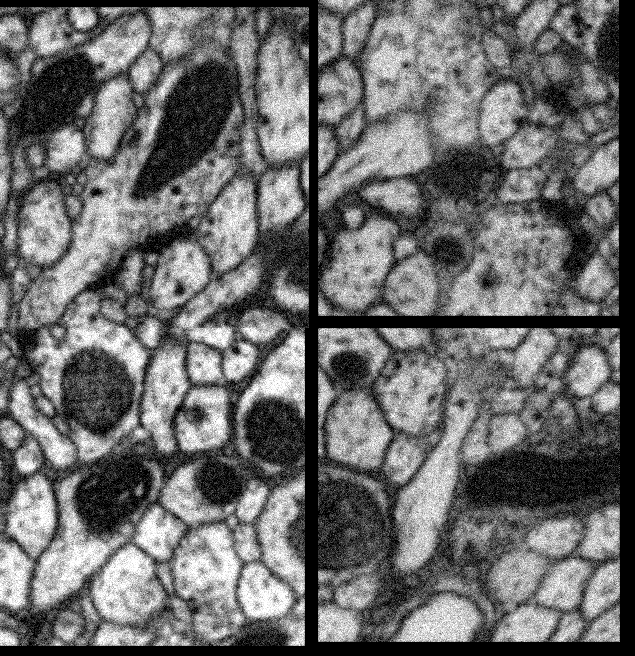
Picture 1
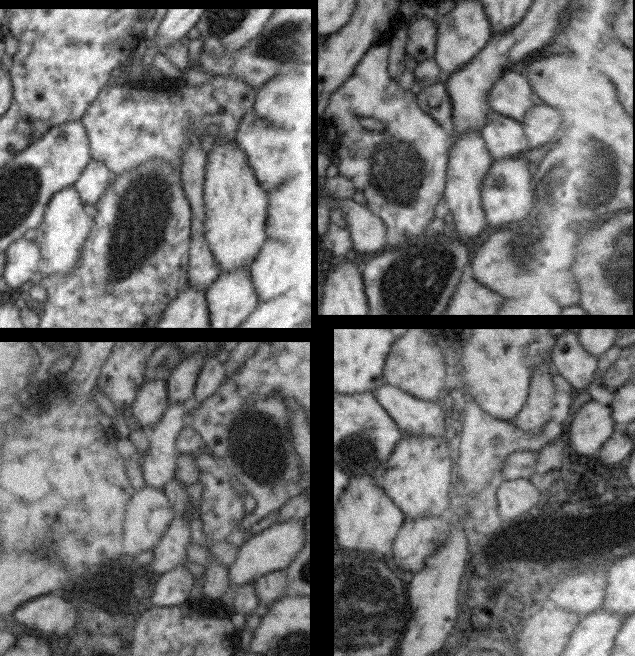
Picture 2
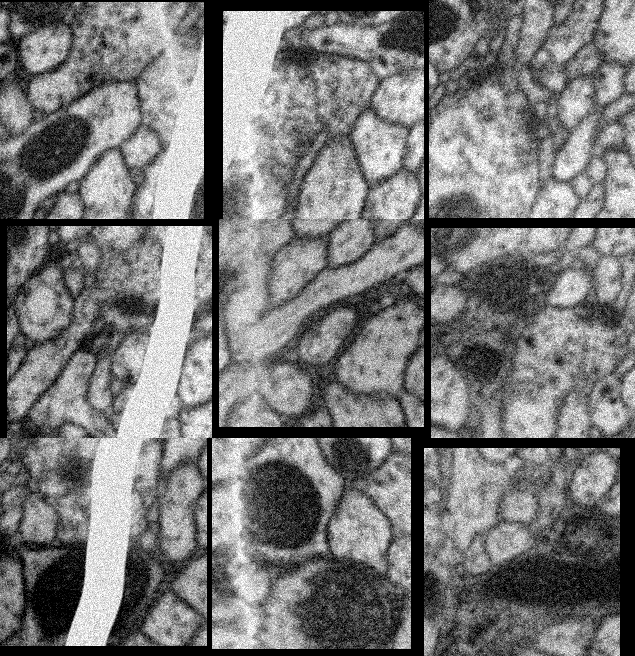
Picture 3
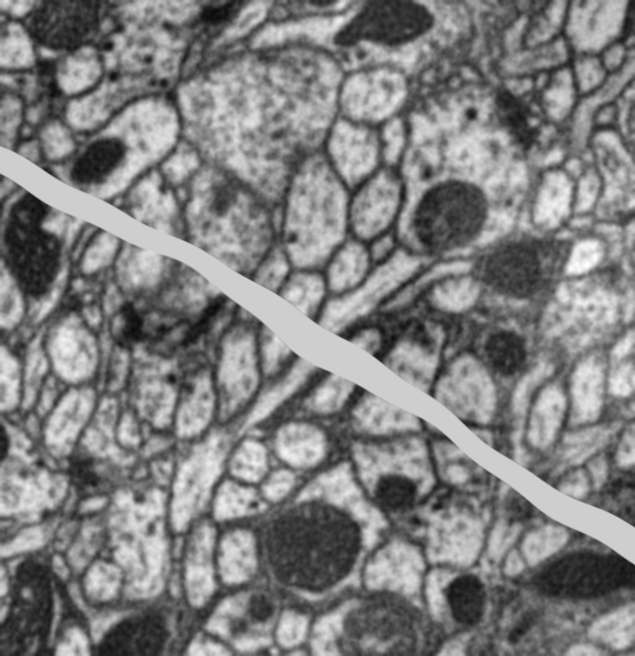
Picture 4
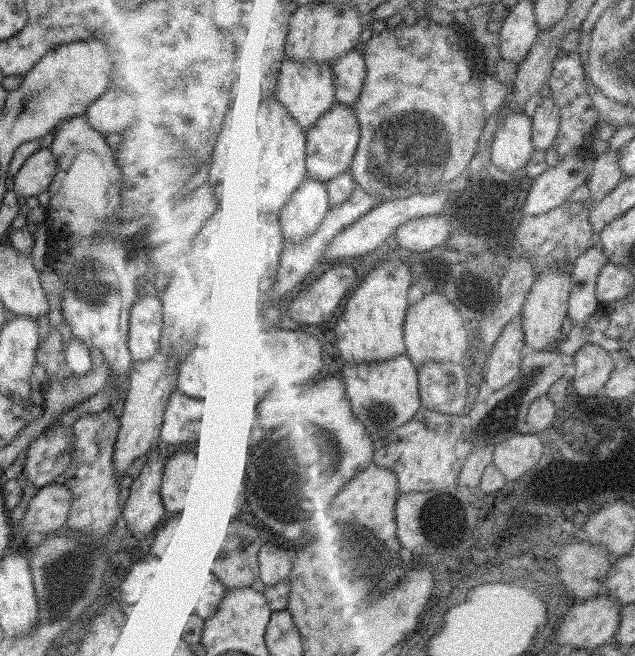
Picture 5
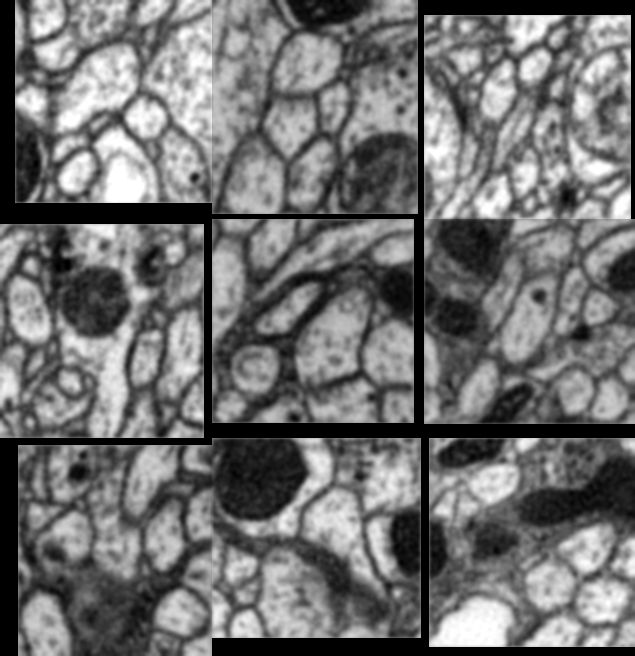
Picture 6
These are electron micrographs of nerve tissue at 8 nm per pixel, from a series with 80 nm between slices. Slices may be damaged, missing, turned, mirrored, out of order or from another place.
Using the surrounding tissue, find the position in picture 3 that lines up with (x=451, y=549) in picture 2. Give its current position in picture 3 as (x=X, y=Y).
(x=442, y=583)

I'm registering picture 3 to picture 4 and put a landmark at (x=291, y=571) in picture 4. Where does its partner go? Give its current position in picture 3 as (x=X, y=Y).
(x=254, y=531)

